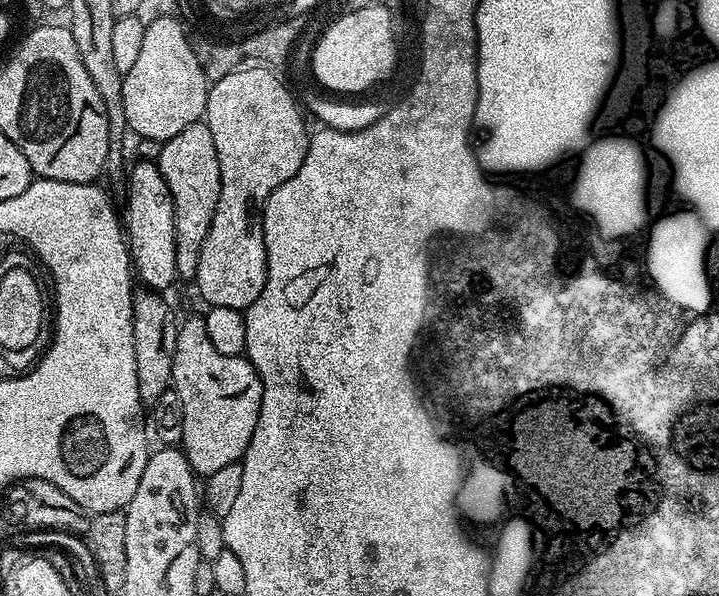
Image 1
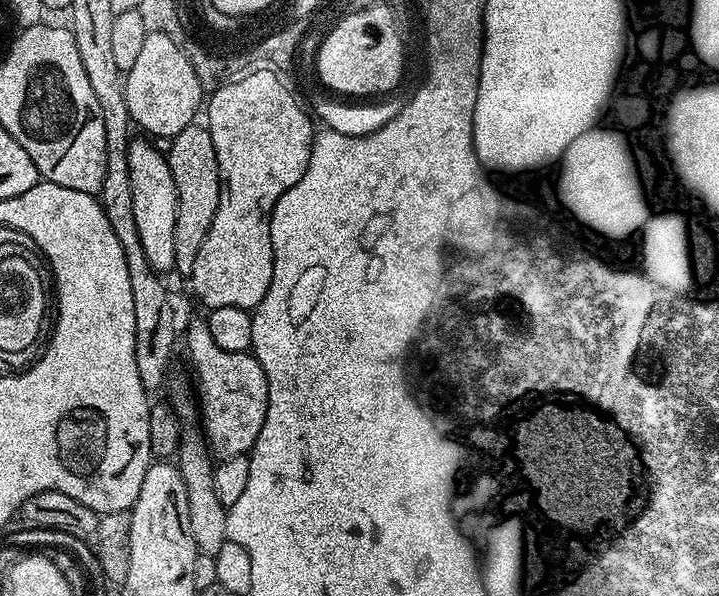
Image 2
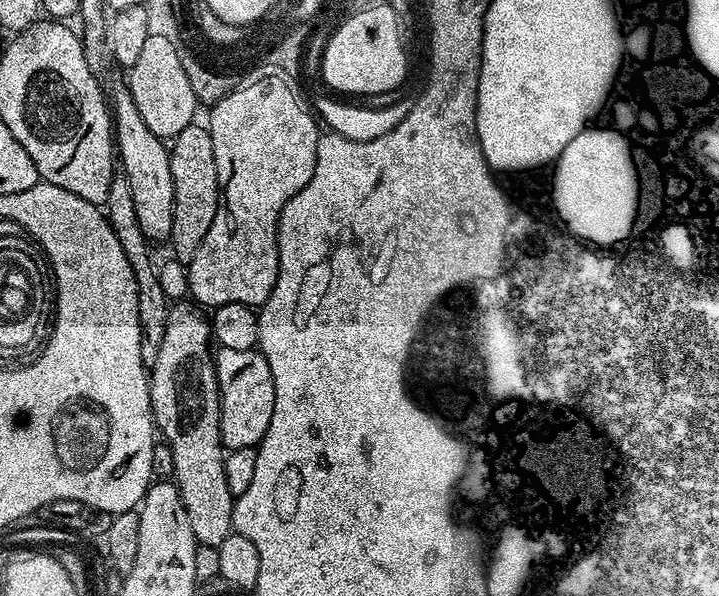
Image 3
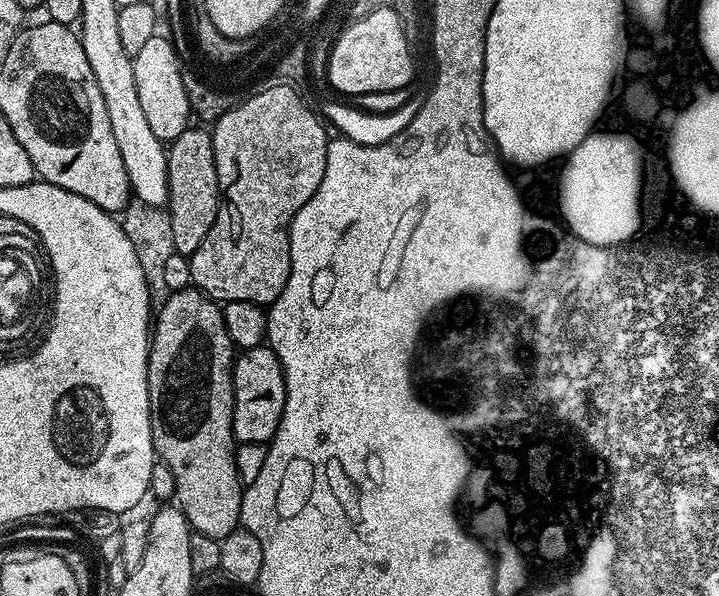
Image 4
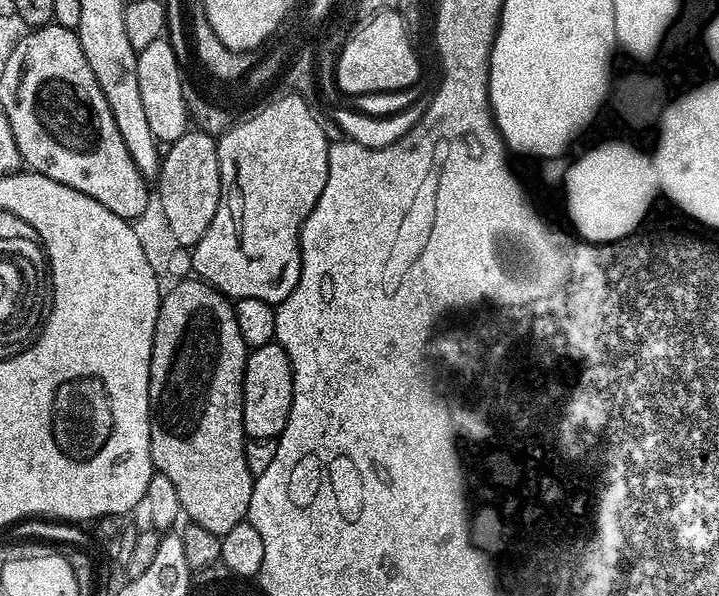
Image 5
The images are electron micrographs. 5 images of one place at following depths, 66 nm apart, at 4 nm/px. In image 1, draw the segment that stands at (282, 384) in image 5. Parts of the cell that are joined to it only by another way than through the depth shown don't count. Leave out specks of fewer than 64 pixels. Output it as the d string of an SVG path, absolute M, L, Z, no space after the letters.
M203 315L179 321L171 387L182 402L182 451L197 477L207 478L222 466L241 463L250 438L254 438L254 426L258 426L264 387L244 356L221 354L215 348L210 334L206 334Z

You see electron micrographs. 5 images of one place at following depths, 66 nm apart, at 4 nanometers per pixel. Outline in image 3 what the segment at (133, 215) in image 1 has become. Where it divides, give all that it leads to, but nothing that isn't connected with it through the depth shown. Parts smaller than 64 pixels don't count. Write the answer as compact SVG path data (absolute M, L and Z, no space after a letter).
M120 86L110 92L110 111L114 127L114 151L119 167L130 182L130 194L134 198L134 210L138 213L138 226L142 226L149 241L167 241L172 234L174 218L174 178L170 174L169 145L159 136L155 136L146 126L134 98L126 86Z

